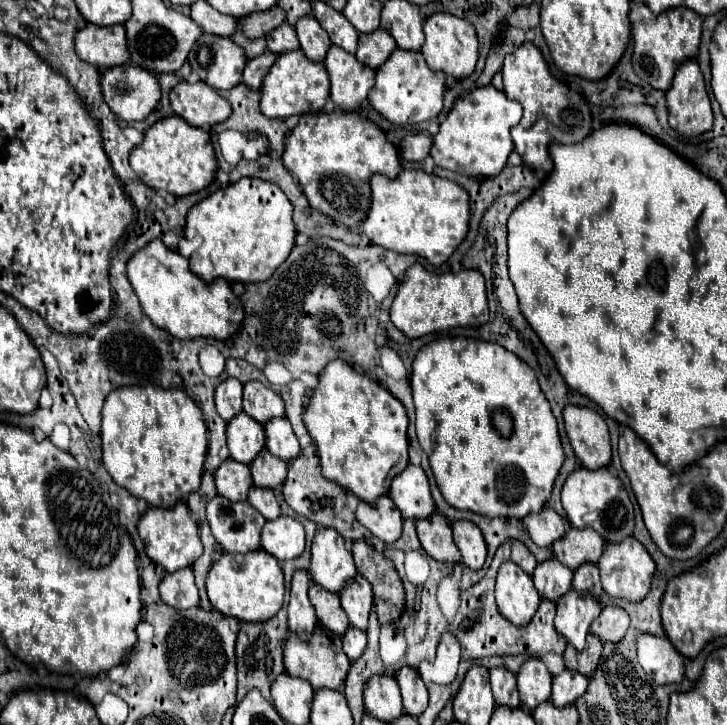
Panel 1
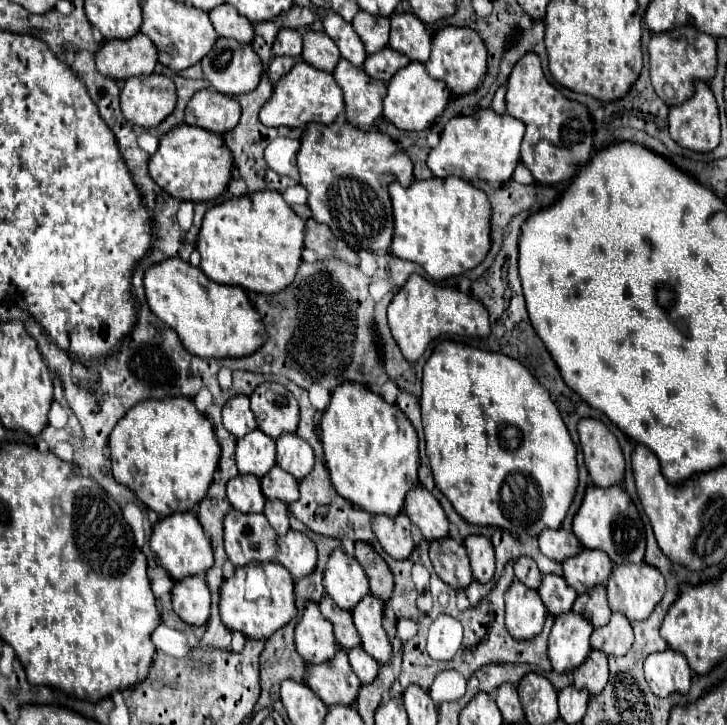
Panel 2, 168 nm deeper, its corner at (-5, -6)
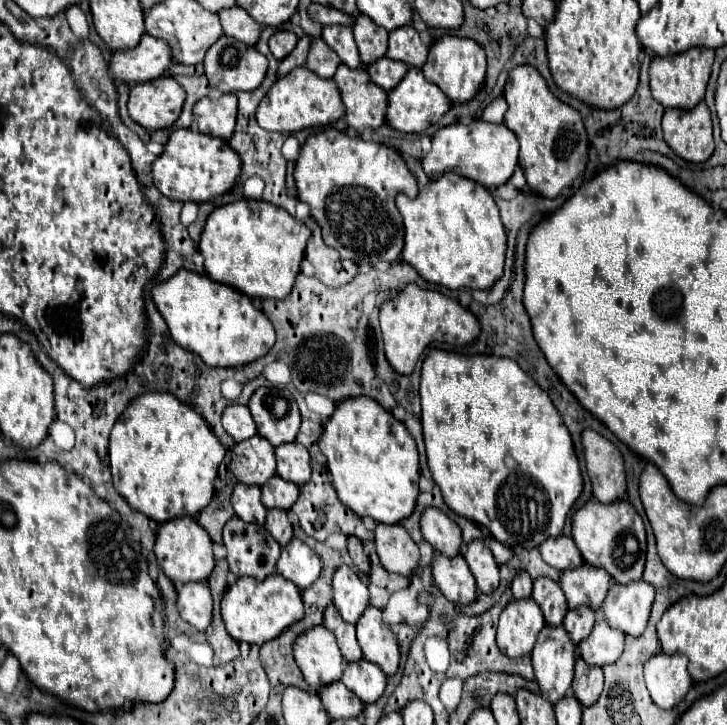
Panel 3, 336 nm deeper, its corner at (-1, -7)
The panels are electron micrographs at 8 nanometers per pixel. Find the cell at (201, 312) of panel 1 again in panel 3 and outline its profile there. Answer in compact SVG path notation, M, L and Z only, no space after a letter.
M177 271L169 281L153 289L153 301L163 315L173 339L193 351L211 367L241 367L263 357L275 343L275 331L263 311L233 287L215 283L195 271Z

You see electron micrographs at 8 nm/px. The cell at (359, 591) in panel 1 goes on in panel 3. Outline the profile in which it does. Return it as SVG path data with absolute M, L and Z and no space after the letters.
M369 607L357 623L357 639L363 649L363 657L369 663L379 665L387 675L399 669L399 643L391 627L383 621L381 611Z

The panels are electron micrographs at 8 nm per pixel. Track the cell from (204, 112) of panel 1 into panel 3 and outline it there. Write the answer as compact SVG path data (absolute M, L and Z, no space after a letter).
M227 93L217 99L203 97L201 101L197 101L193 109L193 117L201 133L227 141L233 135L235 121L237 121L235 93Z

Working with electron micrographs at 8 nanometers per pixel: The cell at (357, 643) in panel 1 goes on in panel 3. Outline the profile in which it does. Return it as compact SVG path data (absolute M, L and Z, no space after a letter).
M365 659L347 663L341 681L365 705L375 703L383 695L383 691L387 687L387 675L381 671L381 667L365 661Z

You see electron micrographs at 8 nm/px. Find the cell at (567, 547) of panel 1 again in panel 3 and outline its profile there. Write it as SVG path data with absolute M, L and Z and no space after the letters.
M583 565L571 571L563 571L559 585L567 597L569 609L587 605L593 611L597 611L607 597L607 591L611 587L611 577L603 569Z

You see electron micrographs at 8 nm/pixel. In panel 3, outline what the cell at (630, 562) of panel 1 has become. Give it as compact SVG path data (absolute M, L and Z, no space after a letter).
M647 581L627 583L627 585L613 583L601 607L601 613L613 629L637 637L645 631L653 597L655 589Z

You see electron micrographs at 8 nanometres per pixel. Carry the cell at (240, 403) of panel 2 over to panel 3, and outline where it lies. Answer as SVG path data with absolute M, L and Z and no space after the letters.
M231 403L231 405L223 411L223 421L221 421L221 423L223 423L225 431L235 439L235 443L245 441L245 439L251 439L251 437L257 433L255 421L253 421L247 405Z

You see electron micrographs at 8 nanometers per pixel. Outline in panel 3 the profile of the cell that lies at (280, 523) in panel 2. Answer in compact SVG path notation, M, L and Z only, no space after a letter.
M267 511L267 523L265 523L267 531L275 537L275 541L279 545L287 545L293 539L293 525L289 521L289 513L287 511Z

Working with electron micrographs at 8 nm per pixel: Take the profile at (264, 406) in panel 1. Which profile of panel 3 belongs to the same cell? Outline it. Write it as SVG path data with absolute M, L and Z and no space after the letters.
M259 387L249 401L249 409L257 423L259 435L273 447L295 441L301 417L289 389Z

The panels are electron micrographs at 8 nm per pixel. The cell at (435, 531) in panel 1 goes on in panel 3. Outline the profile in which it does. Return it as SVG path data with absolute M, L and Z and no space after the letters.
M435 555L433 557L433 577L435 577L435 583L439 587L439 591L455 605L469 605L477 599L477 585L475 585L475 579L467 567L467 561L457 555L455 559L447 559L445 555Z

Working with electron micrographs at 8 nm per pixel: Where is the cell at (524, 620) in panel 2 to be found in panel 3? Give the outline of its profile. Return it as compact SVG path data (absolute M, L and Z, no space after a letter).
M533 599L511 601L499 619L497 645L507 657L529 655L543 627L545 619Z

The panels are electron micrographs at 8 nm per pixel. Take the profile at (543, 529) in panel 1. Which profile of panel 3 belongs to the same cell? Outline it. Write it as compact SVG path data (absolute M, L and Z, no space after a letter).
M559 535L555 539L545 539L539 547L545 563L549 563L551 567L565 571L565 569L575 569L579 565L583 565L583 557L579 553L579 549L575 547L571 537Z

